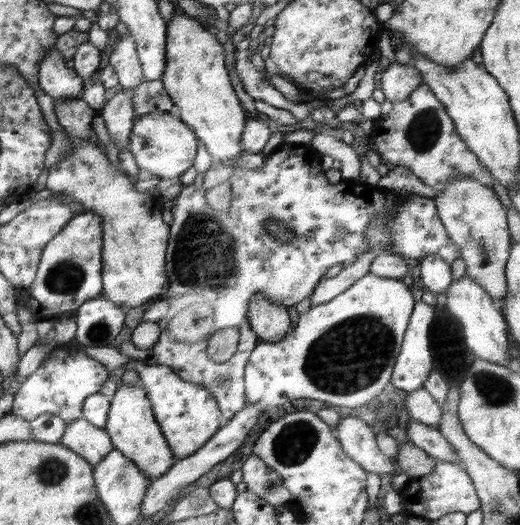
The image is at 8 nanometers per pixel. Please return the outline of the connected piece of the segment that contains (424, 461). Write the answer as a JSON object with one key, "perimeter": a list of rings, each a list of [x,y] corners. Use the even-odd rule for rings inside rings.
{"perimeter":[[[400,442],[395,462],[397,469],[401,469],[412,479],[429,475],[436,459],[411,442]]]}

